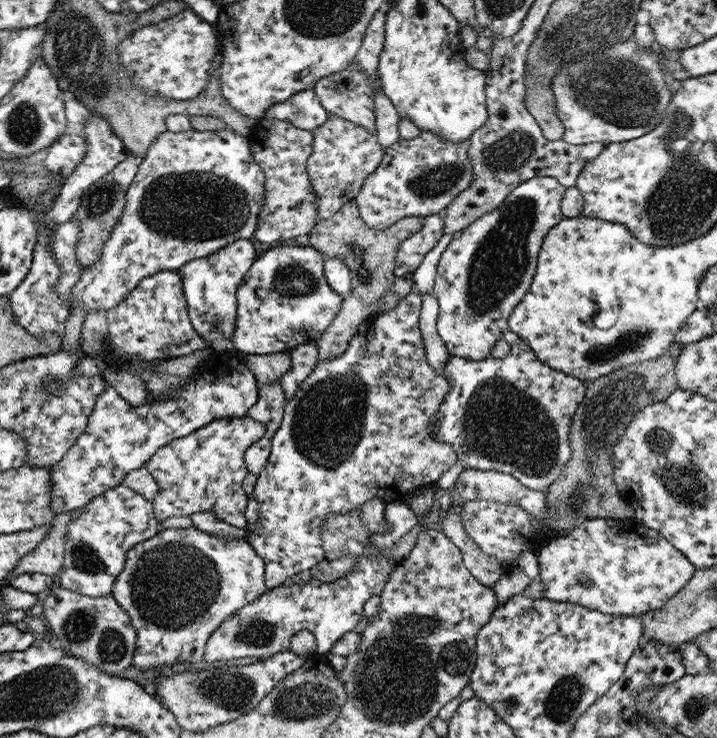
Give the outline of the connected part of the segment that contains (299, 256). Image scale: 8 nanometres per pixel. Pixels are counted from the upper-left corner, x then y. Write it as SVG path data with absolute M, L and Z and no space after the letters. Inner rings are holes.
M275 245L252 263L236 292L236 329L232 333L236 351L262 355L284 353L322 336L345 300L326 281L325 259L310 245ZM256 288L268 292L265 302L256 296Z

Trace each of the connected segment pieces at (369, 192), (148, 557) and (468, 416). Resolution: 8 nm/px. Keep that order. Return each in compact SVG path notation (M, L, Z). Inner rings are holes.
M428 130L420 131L420 135L412 140L399 138L387 146L377 170L367 177L360 193L353 200L362 221L370 228L383 230L401 218L425 218L444 211L472 183L469 148L469 140L456 144L444 142L438 134Z
M196 526L192 528L172 528L164 529L152 538L144 542L136 544L126 552L125 568L118 575L114 588L112 589L112 597L118 601L118 604L126 611L130 617L131 623L137 634L136 651L133 657L133 665L141 670L160 669L162 665L169 665L176 669L200 667L204 665L204 650L207 641L213 635L213 632L230 616L236 614L245 604L250 604L254 599L260 597L268 588L265 585L265 564L264 561L254 552L254 548L248 542L246 537L231 538L230 536L212 536L208 532L198 530Z
M522 338L511 344L511 350L504 358L488 356L475 361L450 355L444 363L444 376L450 378L448 384L452 388L440 405L438 428L430 441L434 445L452 446L456 461L440 475L435 486L450 489L462 470L478 469L512 475L526 488L546 492L570 458L569 432L573 416L584 400L587 382L558 372L538 360Z

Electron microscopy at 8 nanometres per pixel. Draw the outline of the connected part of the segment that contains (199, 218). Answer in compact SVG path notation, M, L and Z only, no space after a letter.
M190 129L186 131L178 131L177 133L167 130L166 132L159 134L158 138L152 143L152 146L148 148L148 152L146 152L142 164L138 166L138 173L134 176L132 184L127 188L124 213L120 215L120 219L118 220L116 227L113 229L111 236L108 238L108 241L104 243L104 249L102 249L100 259L90 266L82 267L82 273L80 273L80 279L78 279L78 282L76 282L74 287L69 290L69 293L61 296L64 303L71 305L73 302L80 302L84 304L84 310L86 310L87 313L92 310L109 311L124 302L131 290L136 288L137 284L140 284L140 280L144 280L144 278L148 278L148 276L154 276L157 272L177 271L188 263L189 260L211 255L213 252L224 248L227 244L236 240L252 239L257 226L258 215L260 215L264 203L264 182L264 174L262 173L260 166L253 160L248 137L240 135L232 129L216 130L216 132Z

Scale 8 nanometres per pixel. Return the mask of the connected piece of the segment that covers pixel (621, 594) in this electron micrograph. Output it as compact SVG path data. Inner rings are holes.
M592 517L589 521L583 521L576 528L572 529L566 536L546 539L544 546L538 551L539 554L539 574L542 584L544 584L544 596L548 600L556 602L566 602L580 604L584 608L590 608L604 614L612 616L641 616L652 609L659 609L672 598L684 585L692 578L696 572L695 566L686 558L675 546L672 546L658 531L644 526L636 518L616 519L615 517Z

